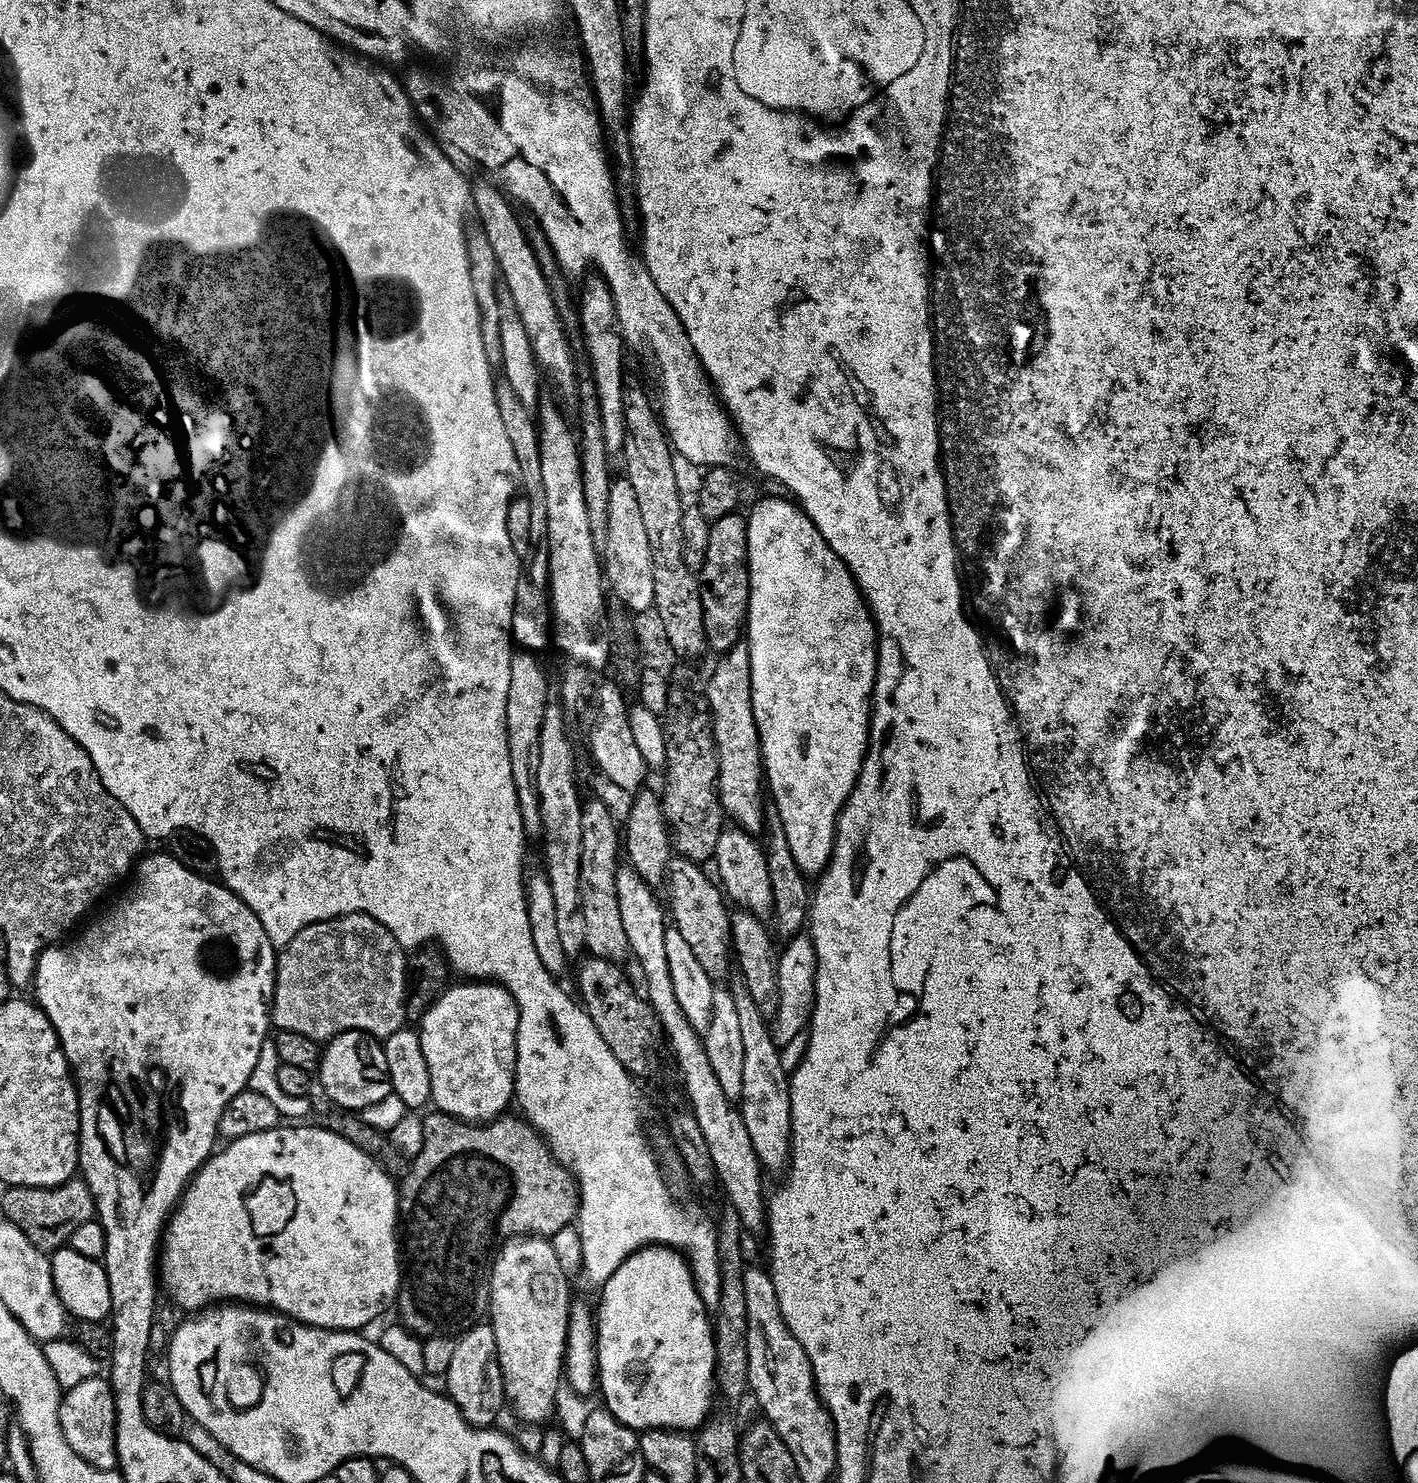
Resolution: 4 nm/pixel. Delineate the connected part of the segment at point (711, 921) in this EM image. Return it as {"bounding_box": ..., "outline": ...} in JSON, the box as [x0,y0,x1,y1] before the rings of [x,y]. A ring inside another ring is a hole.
{"bounding_box":[666,858,732,978],"outline":[[[676,858],[669,863],[666,877],[666,908],[670,913],[671,923],[693,950],[695,958],[698,958],[706,974],[712,978],[724,978],[728,975],[730,965],[732,917],[730,908],[727,908],[729,905],[726,903],[726,897],[718,887],[717,881],[709,873],[708,877],[700,868],[703,867],[697,861],[687,858]]]}

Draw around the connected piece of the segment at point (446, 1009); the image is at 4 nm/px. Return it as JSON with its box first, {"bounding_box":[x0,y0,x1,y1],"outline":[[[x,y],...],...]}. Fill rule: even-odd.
{"bounding_box":[418,983,520,1122],"outline":[[[460,983],[464,984],[445,987],[418,1021],[422,1054],[430,1070],[431,1103],[457,1120],[487,1122],[497,1119],[514,1096],[514,1044],[511,1039],[500,1040],[496,1032],[515,1033],[520,1011],[498,983]]]}

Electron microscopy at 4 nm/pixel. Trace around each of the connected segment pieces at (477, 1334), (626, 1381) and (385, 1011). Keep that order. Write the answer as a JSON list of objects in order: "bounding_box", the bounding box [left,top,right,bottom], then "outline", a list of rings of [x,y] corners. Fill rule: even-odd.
[{"bounding_box":[442,1322,504,1425],"outline":[[[477,1322],[471,1328],[461,1331],[459,1336],[453,1346],[449,1368],[442,1376],[443,1387],[448,1399],[454,1402],[454,1406],[458,1406],[469,1424],[491,1425],[504,1400],[502,1370],[498,1366],[491,1323]]]},{"bounding_box":[594,1244,716,1430],"outline":[[[649,1244],[632,1252],[610,1274],[608,1280],[603,1281],[600,1292],[600,1305],[594,1308],[594,1323],[596,1326],[596,1378],[598,1393],[602,1399],[603,1407],[608,1409],[610,1415],[618,1418],[625,1428],[633,1430],[647,1430],[650,1428],[666,1428],[669,1430],[696,1430],[704,1423],[709,1415],[708,1407],[714,1397],[714,1377],[716,1375],[716,1351],[713,1348],[712,1322],[705,1309],[702,1298],[696,1289],[696,1281],[692,1279],[691,1267],[683,1255],[675,1248],[663,1244]]]},{"bounding_box":[270,912,406,1042],"outline":[[[351,912],[308,924],[289,944],[279,949],[276,958],[276,985],[270,997],[270,1020],[280,1032],[309,1036],[317,1042],[327,1041],[343,1032],[367,1032],[383,1038],[405,1027],[406,952],[400,943],[374,918],[364,912]]]}]

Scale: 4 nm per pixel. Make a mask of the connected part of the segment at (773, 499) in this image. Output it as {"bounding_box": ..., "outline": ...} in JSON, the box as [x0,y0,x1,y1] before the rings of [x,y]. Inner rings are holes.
{"bounding_box":[746,496,878,878],"outline":[[[768,496],[765,500],[760,500],[752,508],[752,513],[747,513],[748,521],[748,619],[746,621],[746,643],[750,650],[750,678],[752,679],[752,709],[754,710],[754,722],[756,729],[760,735],[760,755],[762,757],[762,776],[766,781],[766,788],[772,791],[772,800],[774,803],[774,811],[780,815],[780,821],[784,827],[786,834],[786,842],[790,842],[790,854],[794,854],[794,862],[798,862],[800,871],[805,877],[816,878],[828,866],[828,861],[832,859],[832,843],[836,841],[836,819],[840,817],[840,810],[844,807],[844,803],[848,801],[848,795],[851,794],[853,786],[856,784],[856,779],[860,773],[860,767],[864,761],[864,753],[868,751],[868,726],[872,715],[872,690],[876,681],[876,645],[878,637],[876,634],[876,623],[872,618],[872,613],[868,610],[868,605],[865,604],[863,596],[860,594],[859,586],[854,582],[854,578],[850,574],[850,570],[842,562],[842,558],[838,554],[834,554],[834,550],[830,550],[830,546],[826,542],[826,538],[822,538],[820,531],[814,526],[814,522],[810,522],[810,518],[805,512],[800,509],[799,503],[793,502],[791,499],[783,500],[780,496]]]}

